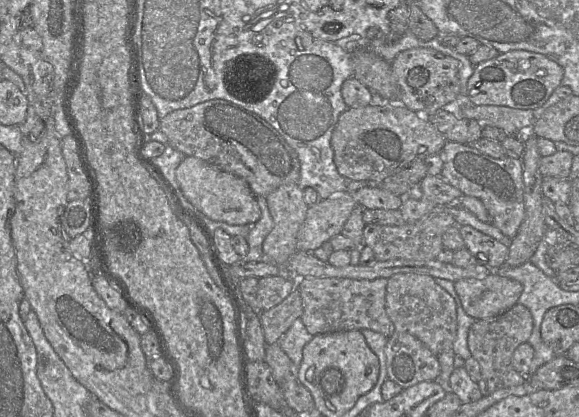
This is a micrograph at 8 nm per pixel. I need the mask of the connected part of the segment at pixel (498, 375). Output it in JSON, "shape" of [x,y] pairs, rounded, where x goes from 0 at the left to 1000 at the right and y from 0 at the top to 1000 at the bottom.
{"shape":[[[893,727],[865,755],[827,765],[817,775],[808,799],[808,830],[815,854],[827,868],[831,906],[826,914],[834,950],[851,940],[896,926],[910,904],[886,880],[886,847],[891,835],[912,820],[922,784],[922,765],[915,743]]]}

